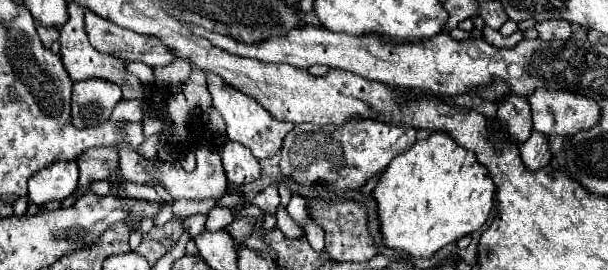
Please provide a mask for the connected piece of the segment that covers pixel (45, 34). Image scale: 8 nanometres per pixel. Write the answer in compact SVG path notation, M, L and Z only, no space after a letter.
M39 25L39 27L37 27L37 33L39 33L39 39L43 41L43 45L45 45L47 49L51 47L53 41L59 39L59 29L53 29L53 27L43 27L43 25Z

